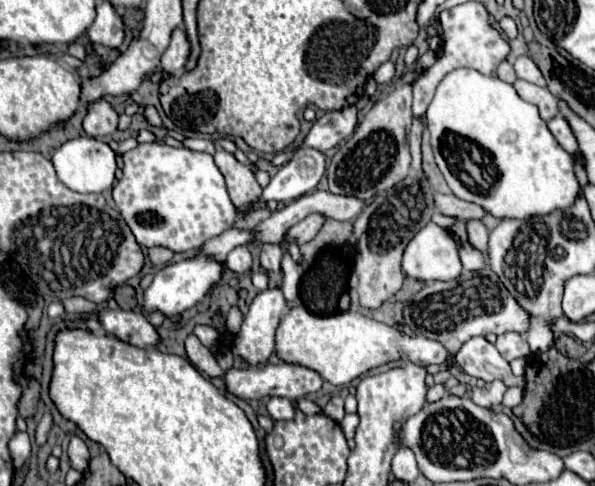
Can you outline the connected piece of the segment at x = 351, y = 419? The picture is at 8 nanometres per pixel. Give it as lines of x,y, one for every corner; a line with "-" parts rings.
346,414
346,416
342,418
340,426
342,426
344,436
348,438
350,446
354,446
354,444
352,444
352,440
354,440
354,430
356,430
356,426
358,426
358,414

